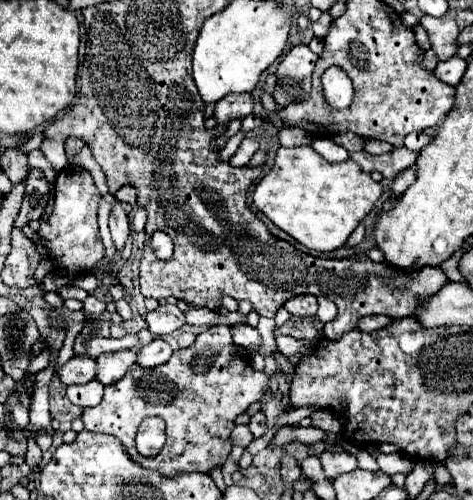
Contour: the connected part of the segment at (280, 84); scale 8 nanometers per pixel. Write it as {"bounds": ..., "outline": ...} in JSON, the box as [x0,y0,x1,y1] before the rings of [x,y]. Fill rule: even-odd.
{"bounds":[273,46,317,106],"outline":[[[309,46],[291,48],[277,66],[277,84],[273,98],[279,106],[291,102],[303,102],[311,92],[311,74],[317,56]]]}

